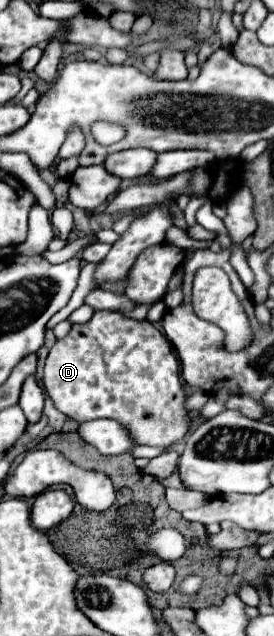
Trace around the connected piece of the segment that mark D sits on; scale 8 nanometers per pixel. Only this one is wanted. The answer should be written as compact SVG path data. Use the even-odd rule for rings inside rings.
M96 311L88 323L72 325L70 333L50 349L42 385L60 413L78 423L114 419L128 429L128 435L136 445L166 449L180 441L190 429L190 411L186 409L186 391L180 379L178 357L172 343L148 321L130 319L114 311Z

